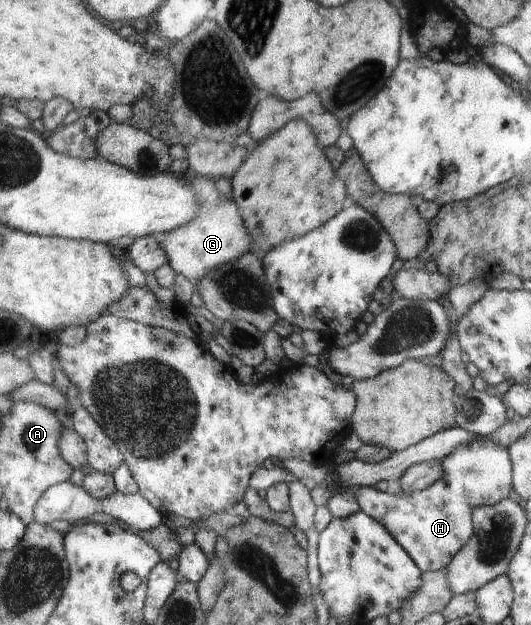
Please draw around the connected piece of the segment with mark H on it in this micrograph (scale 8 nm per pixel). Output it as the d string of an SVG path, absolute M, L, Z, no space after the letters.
M473 437L468 443L460 444L458 447L453 449L453 452L450 452L442 462L442 467L444 468L444 475L437 480L436 483L433 483L431 487L424 488L423 491L407 491L402 494L393 495L387 492L378 492L373 487L349 487L343 489L340 486L338 481L334 480L334 483L338 484L339 491L351 491L358 500L358 503L361 504L363 512L368 513L370 517L373 517L373 520L380 521L382 525L389 532L393 532L392 536L404 547L405 552L408 552L408 555L412 557L415 563L420 567L420 572L423 574L425 571L438 571L445 569L446 566L451 562L451 559L461 550L461 547L473 536L473 523L472 523L472 510L477 507L484 507L487 505L494 505L500 503L503 499L506 499L509 496L513 496L512 485L512 459L508 452L508 447L497 444L495 441L488 439L487 437Z

